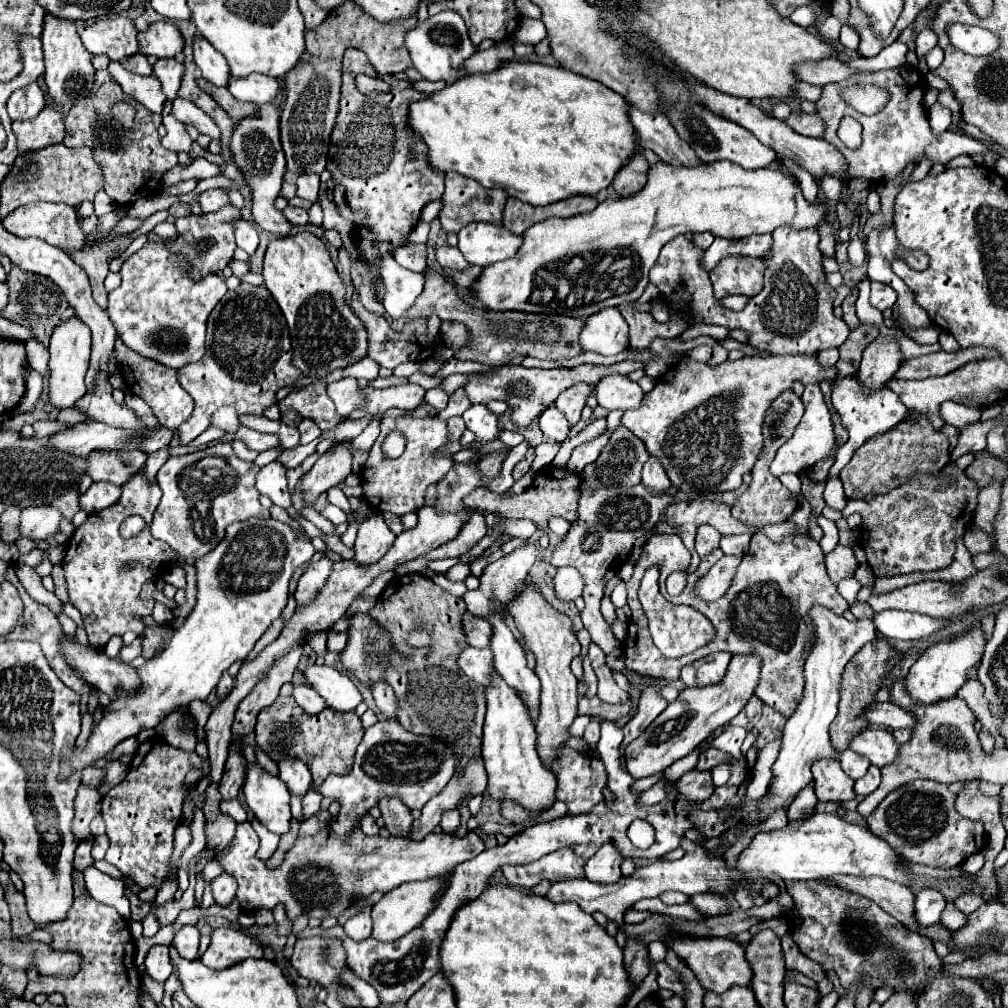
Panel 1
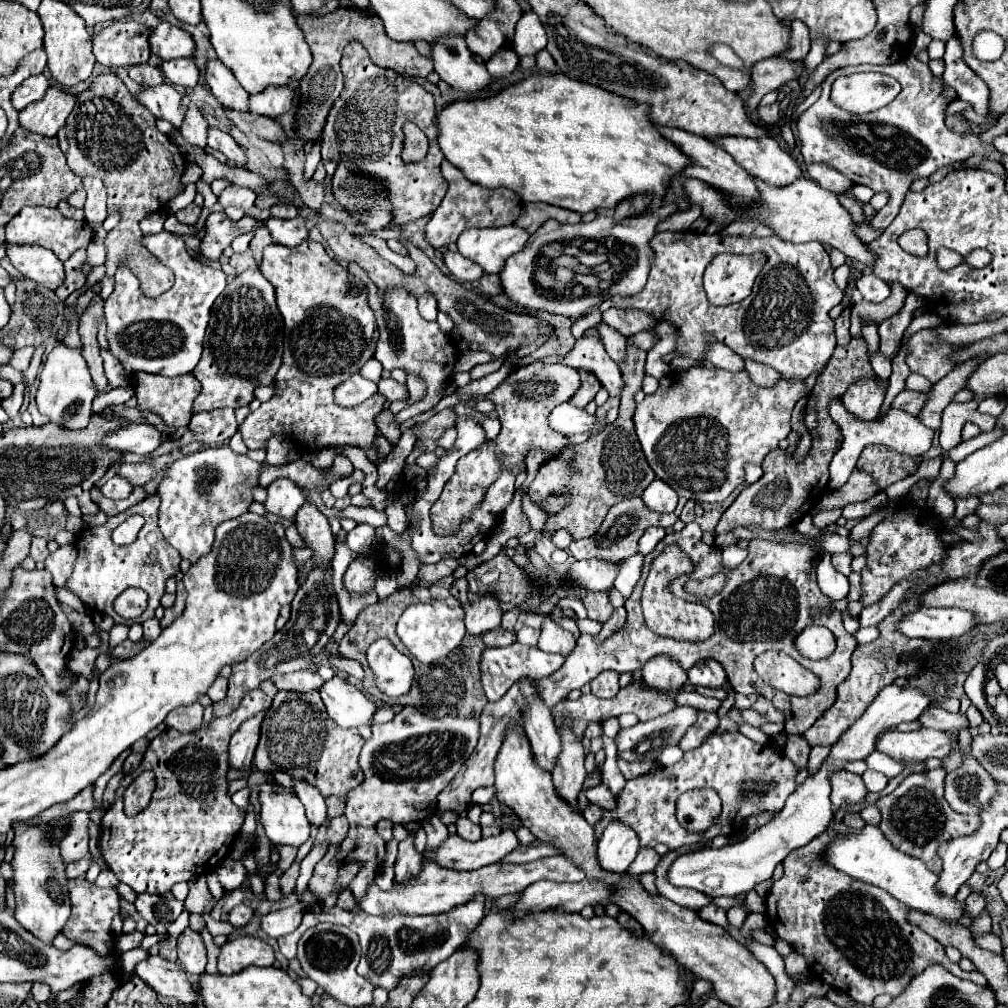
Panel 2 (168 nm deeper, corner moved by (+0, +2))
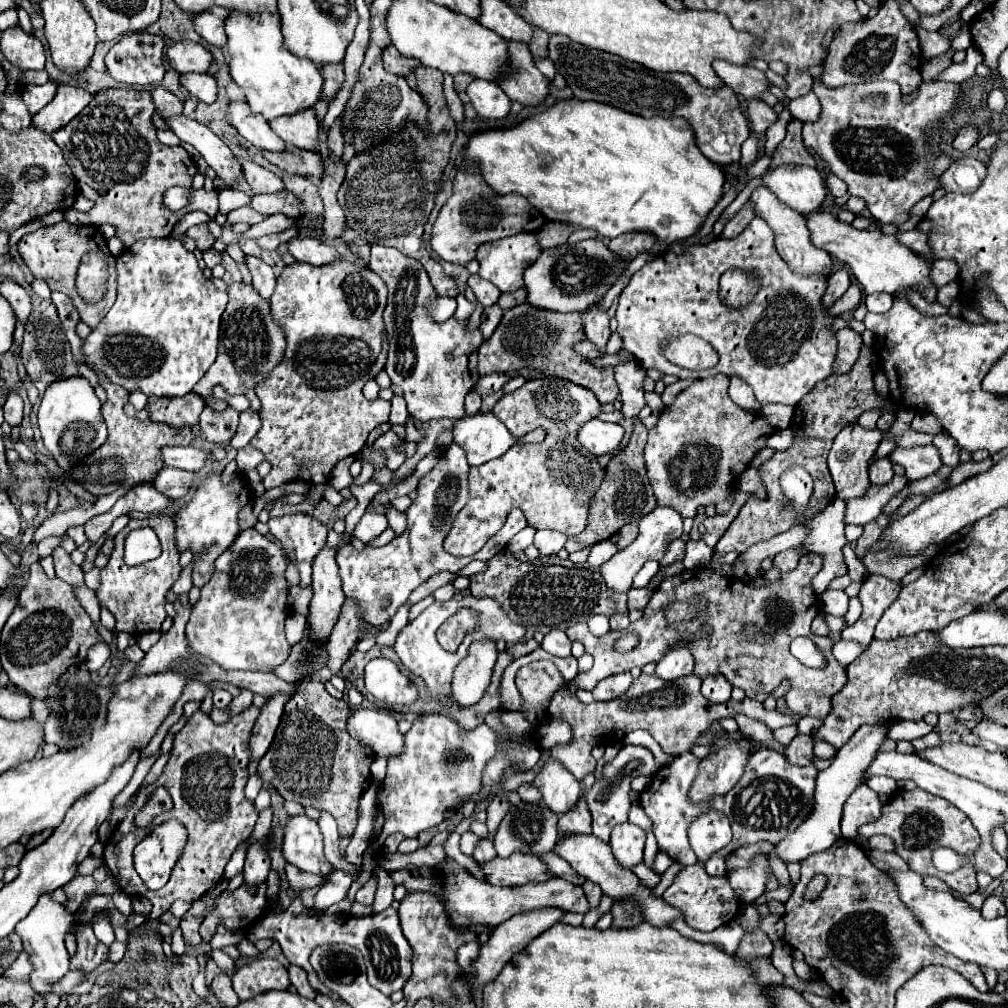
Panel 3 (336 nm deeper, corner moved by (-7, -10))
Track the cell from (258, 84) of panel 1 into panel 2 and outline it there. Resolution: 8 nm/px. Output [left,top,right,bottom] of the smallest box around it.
[249,87,295,119]

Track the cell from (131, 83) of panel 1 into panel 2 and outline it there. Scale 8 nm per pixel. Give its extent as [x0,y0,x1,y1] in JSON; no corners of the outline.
[137,83,185,127]

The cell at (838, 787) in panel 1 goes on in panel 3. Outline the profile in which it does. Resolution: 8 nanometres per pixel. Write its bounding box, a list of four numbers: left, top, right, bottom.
[842,785,882,839]

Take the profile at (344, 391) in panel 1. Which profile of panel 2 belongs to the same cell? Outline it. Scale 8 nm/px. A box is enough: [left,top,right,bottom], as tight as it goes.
[335,373,377,407]

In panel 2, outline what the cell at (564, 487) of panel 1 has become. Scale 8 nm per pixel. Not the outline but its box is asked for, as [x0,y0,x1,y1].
[529,345,655,539]

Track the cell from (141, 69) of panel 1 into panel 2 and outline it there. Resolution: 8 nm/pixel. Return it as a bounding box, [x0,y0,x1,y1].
[129,63,165,87]

